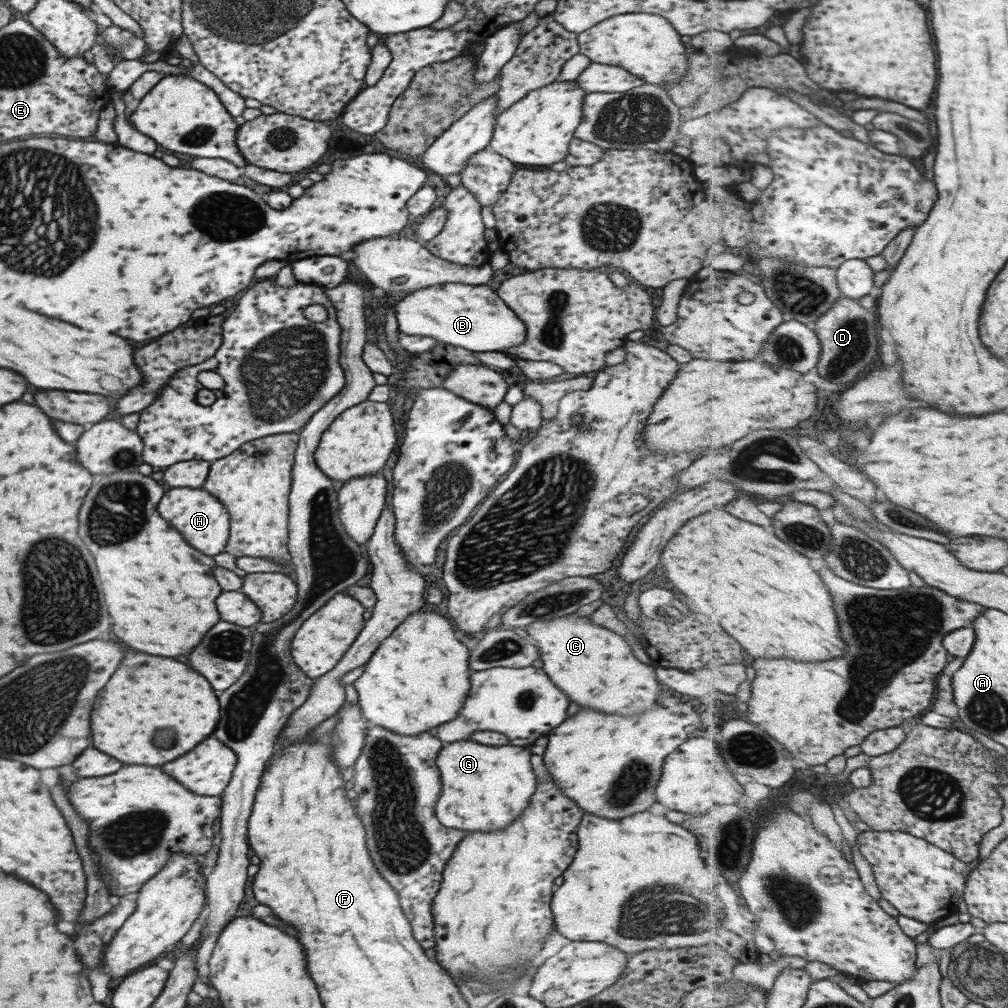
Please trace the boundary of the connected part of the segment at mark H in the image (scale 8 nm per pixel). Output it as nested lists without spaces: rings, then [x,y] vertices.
[[[170,488],[159,499],[157,512],[183,536],[183,540],[187,540],[187,544],[191,544],[191,548],[207,556],[224,551],[229,534],[229,515],[219,500],[208,492],[193,488]]]

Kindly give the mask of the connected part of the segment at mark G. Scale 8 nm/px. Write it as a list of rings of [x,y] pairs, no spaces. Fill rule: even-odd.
[[[455,742],[439,748],[435,765],[439,769],[441,783],[435,818],[445,828],[467,832],[503,830],[521,816],[535,790],[535,774],[529,766],[529,748],[491,748],[475,742]]]

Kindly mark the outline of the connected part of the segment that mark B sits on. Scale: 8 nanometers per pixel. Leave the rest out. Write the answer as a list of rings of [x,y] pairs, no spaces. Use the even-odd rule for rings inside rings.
[[[441,283],[413,289],[393,303],[393,314],[398,331],[404,335],[429,336],[471,352],[503,352],[503,349],[523,344],[525,338],[523,322],[485,284]]]

